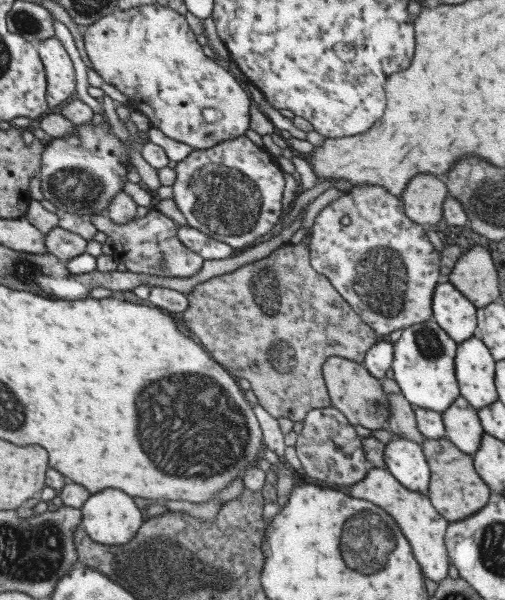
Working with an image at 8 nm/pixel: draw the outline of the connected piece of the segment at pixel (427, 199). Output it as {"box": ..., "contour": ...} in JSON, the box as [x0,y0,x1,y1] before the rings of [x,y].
{"box":[402,174,446,228],"contour":[[[417,174],[403,189],[402,205],[405,216],[426,228],[432,228],[442,220],[442,202],[446,186],[429,174]]]}

